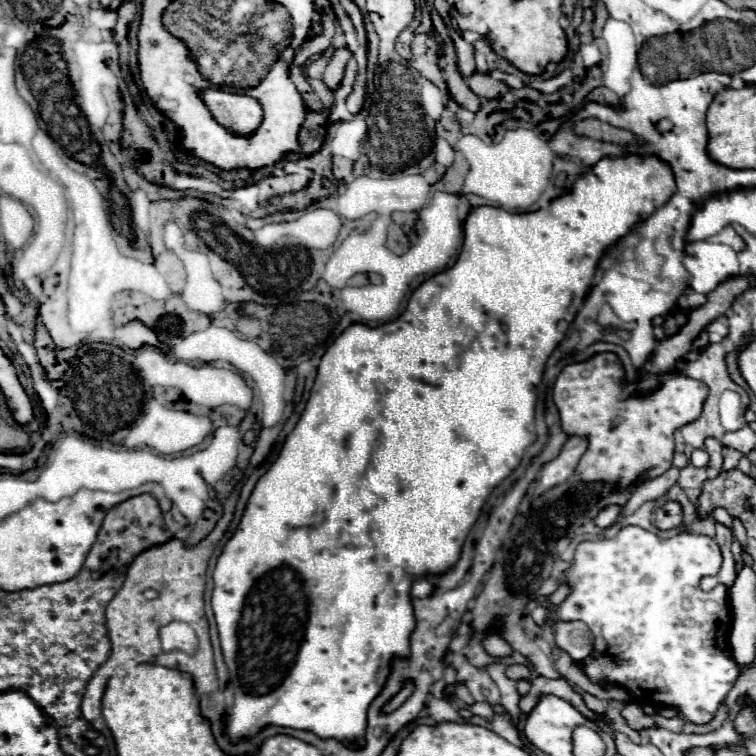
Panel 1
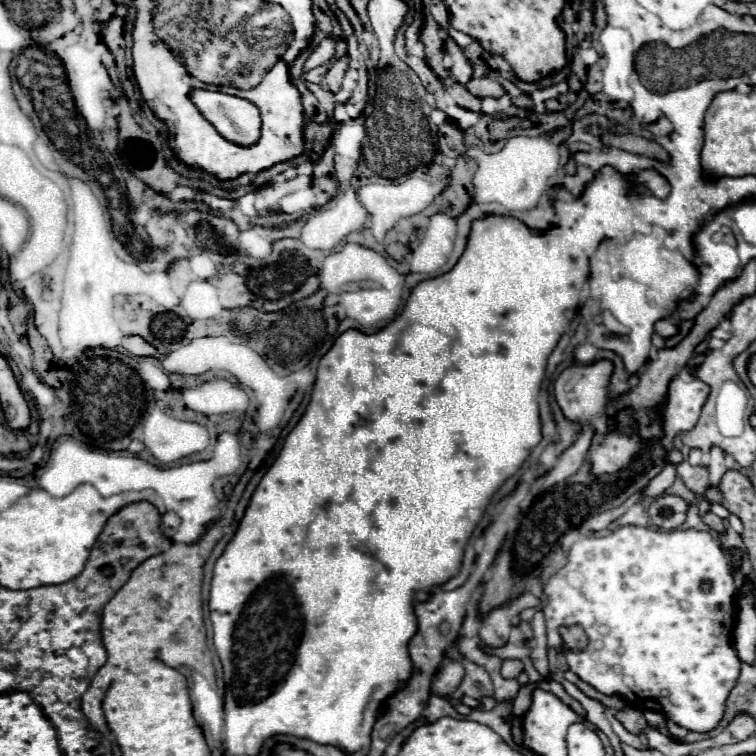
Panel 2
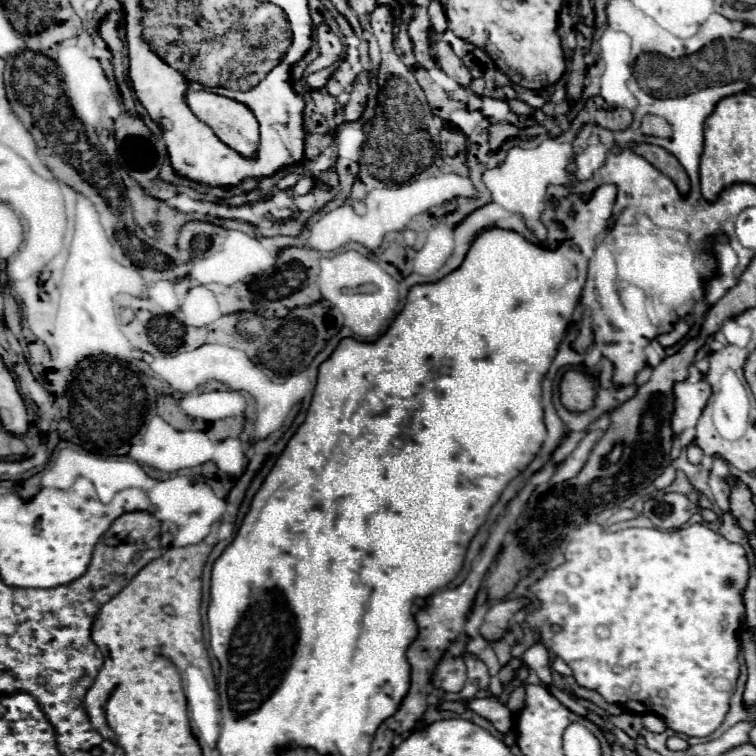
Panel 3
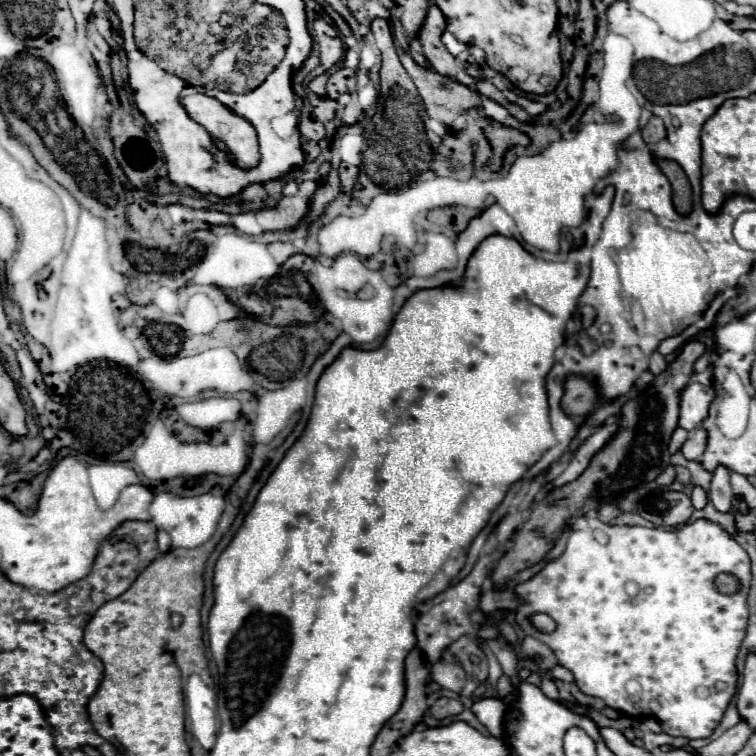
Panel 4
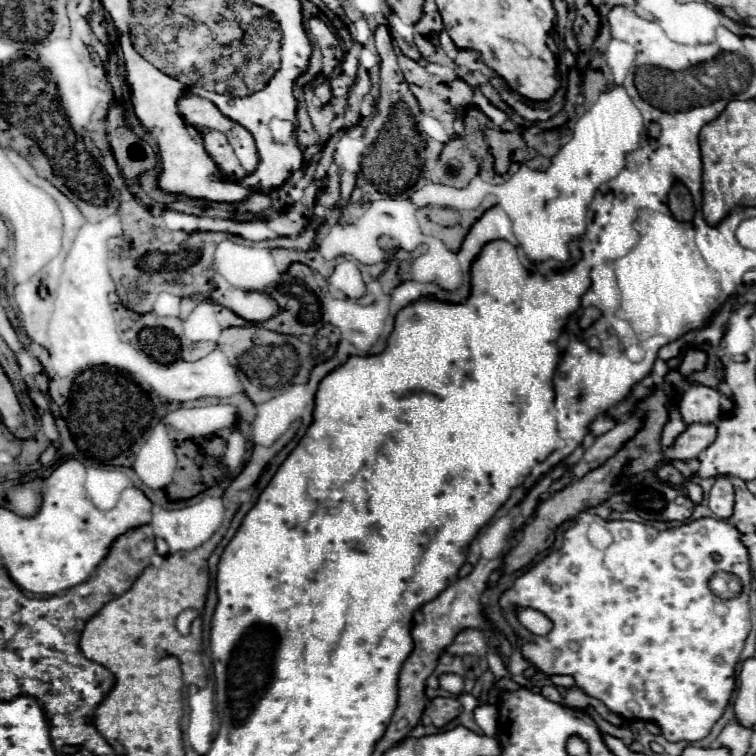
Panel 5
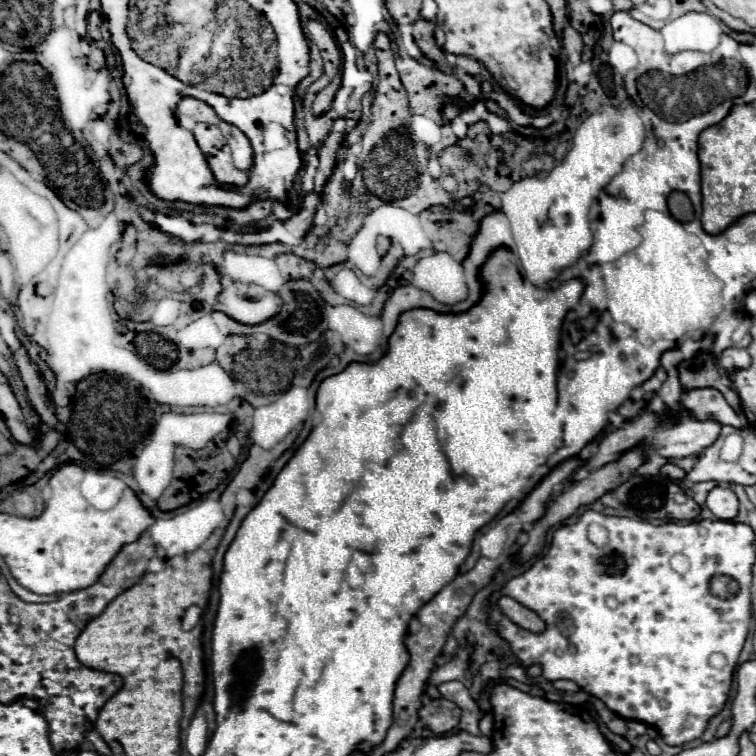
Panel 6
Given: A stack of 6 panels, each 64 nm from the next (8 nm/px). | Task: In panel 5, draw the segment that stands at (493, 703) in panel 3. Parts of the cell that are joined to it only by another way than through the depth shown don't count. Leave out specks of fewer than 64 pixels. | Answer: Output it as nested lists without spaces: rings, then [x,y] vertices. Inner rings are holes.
[[[478,706],[476,708],[476,724],[482,728],[482,732],[486,736],[496,736],[496,716],[498,716],[498,708],[496,706]]]

